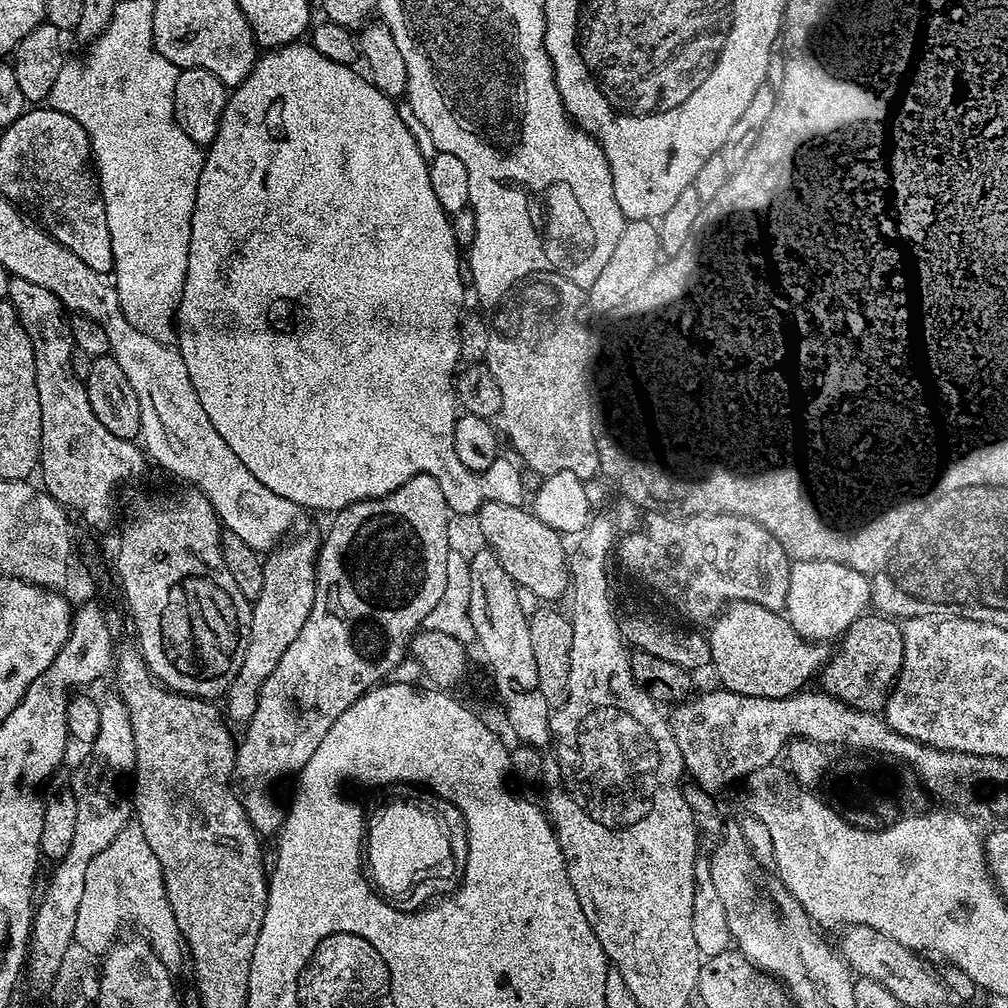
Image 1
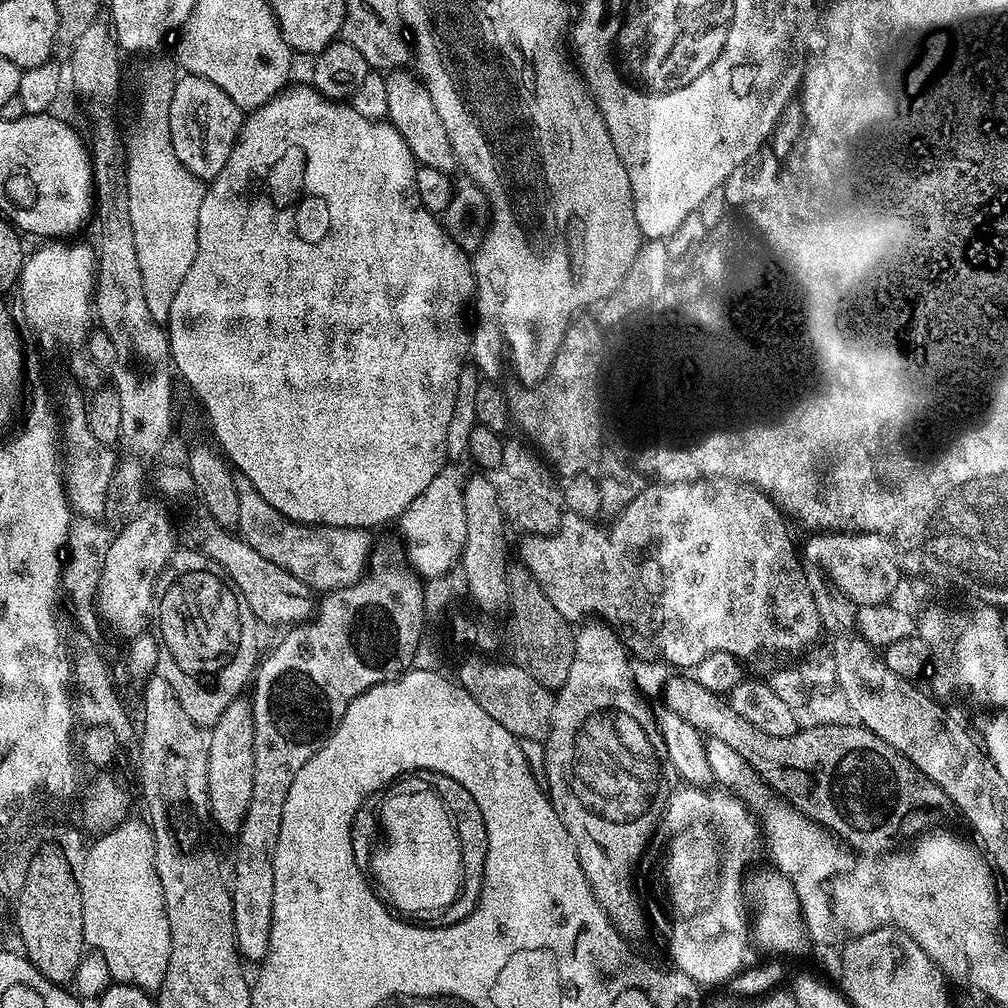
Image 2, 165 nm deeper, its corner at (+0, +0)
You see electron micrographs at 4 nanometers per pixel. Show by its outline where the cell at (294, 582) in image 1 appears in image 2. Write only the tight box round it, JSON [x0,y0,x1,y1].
[208,698,254,837]

